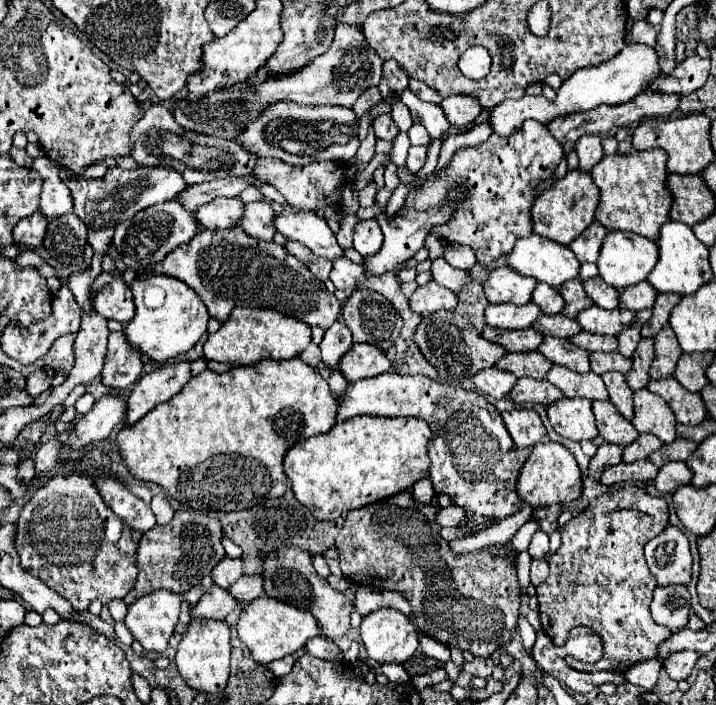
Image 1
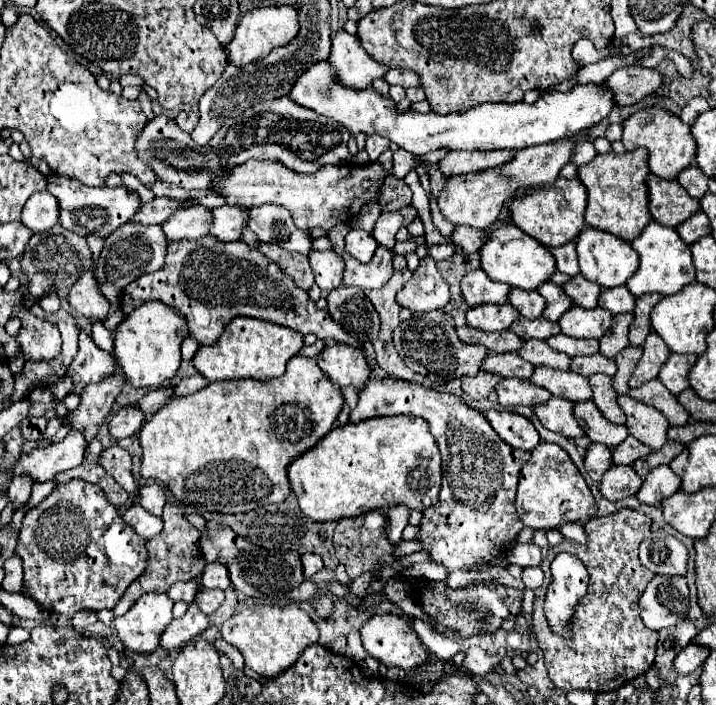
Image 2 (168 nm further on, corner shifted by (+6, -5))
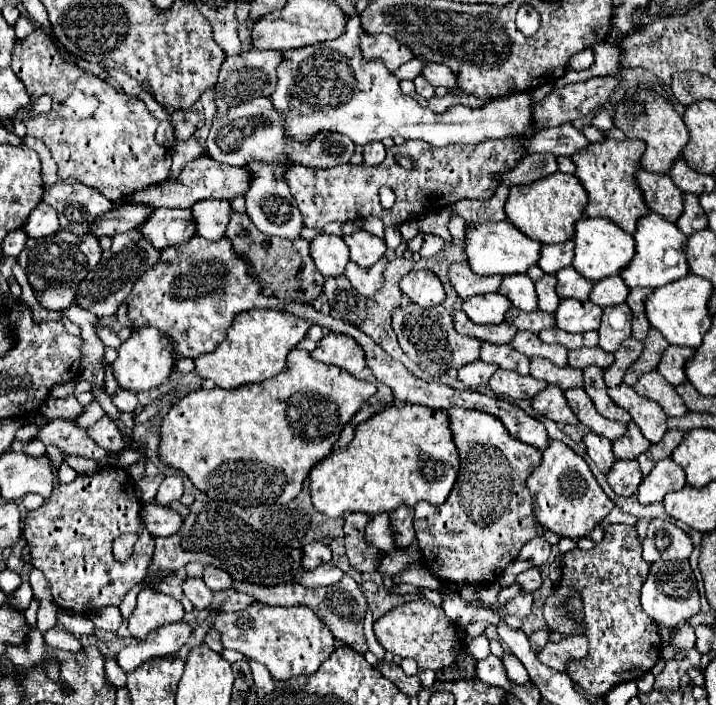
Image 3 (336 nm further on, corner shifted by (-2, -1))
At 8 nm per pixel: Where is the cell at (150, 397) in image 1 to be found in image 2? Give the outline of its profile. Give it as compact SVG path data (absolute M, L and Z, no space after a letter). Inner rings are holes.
M137 403L123 407L119 413L115 413L115 417L111 417L109 421L109 433L115 439L123 439L123 437L131 437L135 431L141 429L145 421L145 413L137 407Z

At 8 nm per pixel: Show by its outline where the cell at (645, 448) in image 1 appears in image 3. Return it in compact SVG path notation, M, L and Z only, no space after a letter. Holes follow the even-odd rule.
M633 421L629 423L623 439L613 441L613 453L617 459L635 459L637 455L647 451L649 447L651 447L651 443L643 437L643 433L639 431L639 427Z

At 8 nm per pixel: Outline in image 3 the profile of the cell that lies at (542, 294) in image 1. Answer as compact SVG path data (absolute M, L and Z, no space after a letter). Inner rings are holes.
M505 275L503 283L499 287L499 293L505 295L513 307L521 311L533 311L537 309L537 293L533 287L533 281L523 275Z

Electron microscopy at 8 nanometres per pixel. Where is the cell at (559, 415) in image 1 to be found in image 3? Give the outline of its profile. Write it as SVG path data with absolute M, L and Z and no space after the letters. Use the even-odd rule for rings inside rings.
M547 385L543 389L543 393L535 395L531 399L531 407L537 413L545 415L547 419L551 419L551 421L555 421L559 425L567 425L567 423L577 425L579 423L579 419L575 419L575 413L569 409L563 391L559 387L555 387L555 385Z

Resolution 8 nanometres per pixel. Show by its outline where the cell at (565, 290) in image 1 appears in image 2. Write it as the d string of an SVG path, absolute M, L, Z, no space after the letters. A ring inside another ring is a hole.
M543 283L537 291L539 291L539 293L545 297L545 301L547 301L547 307L545 307L545 311L543 311L543 317L545 317L545 319L559 321L561 315L573 307L573 303L567 299L567 295L565 295L565 291L563 291L561 285Z

